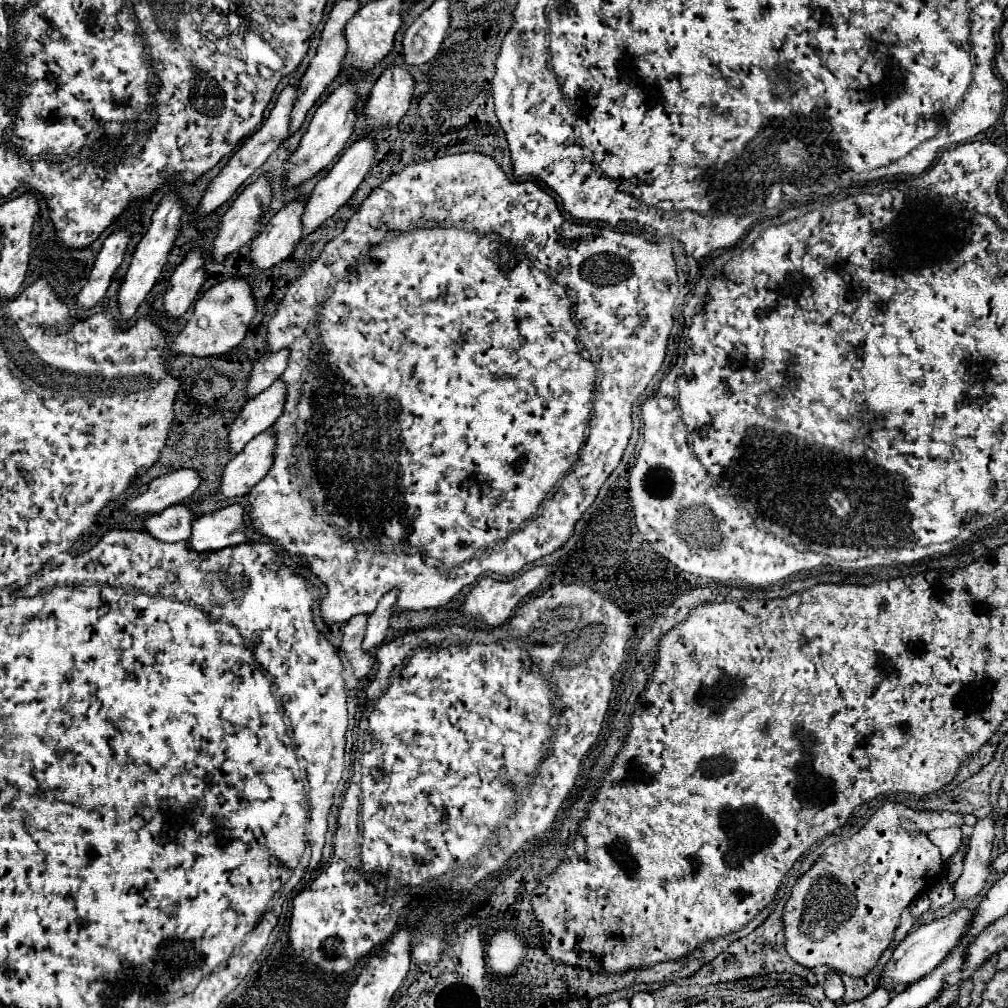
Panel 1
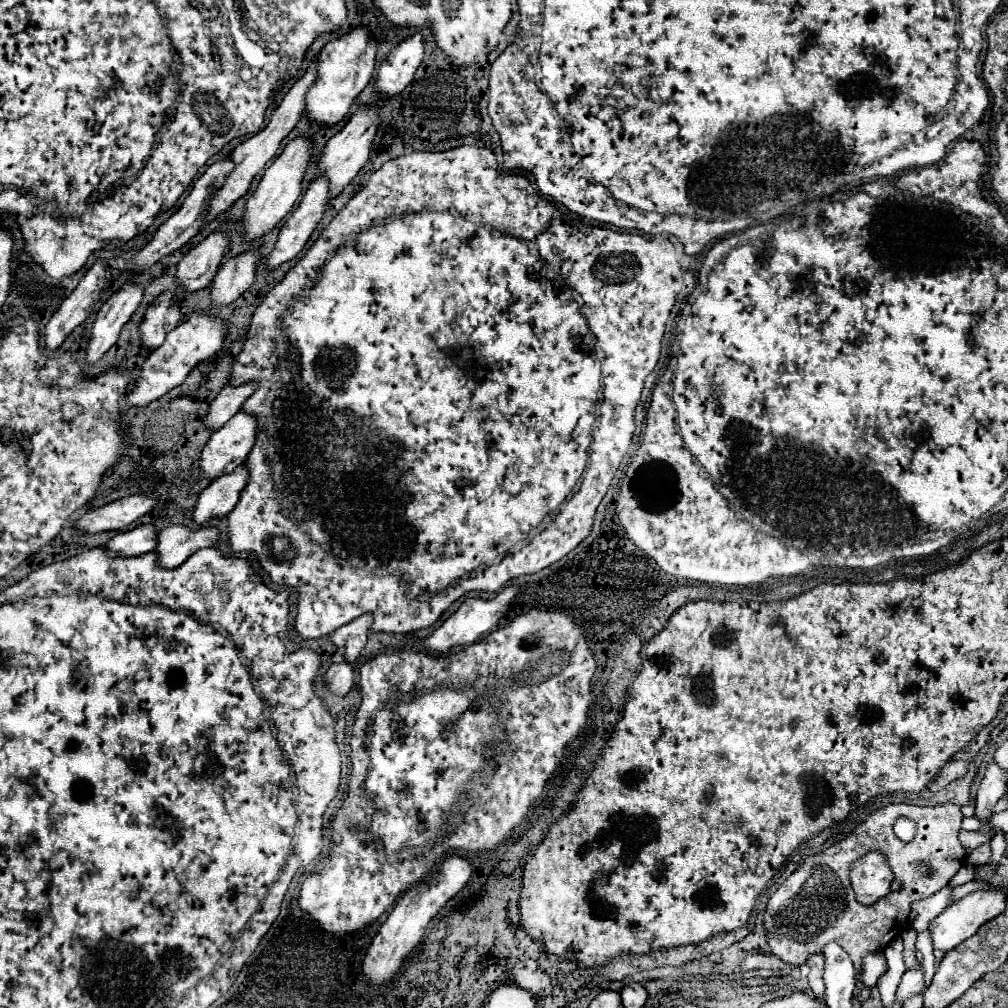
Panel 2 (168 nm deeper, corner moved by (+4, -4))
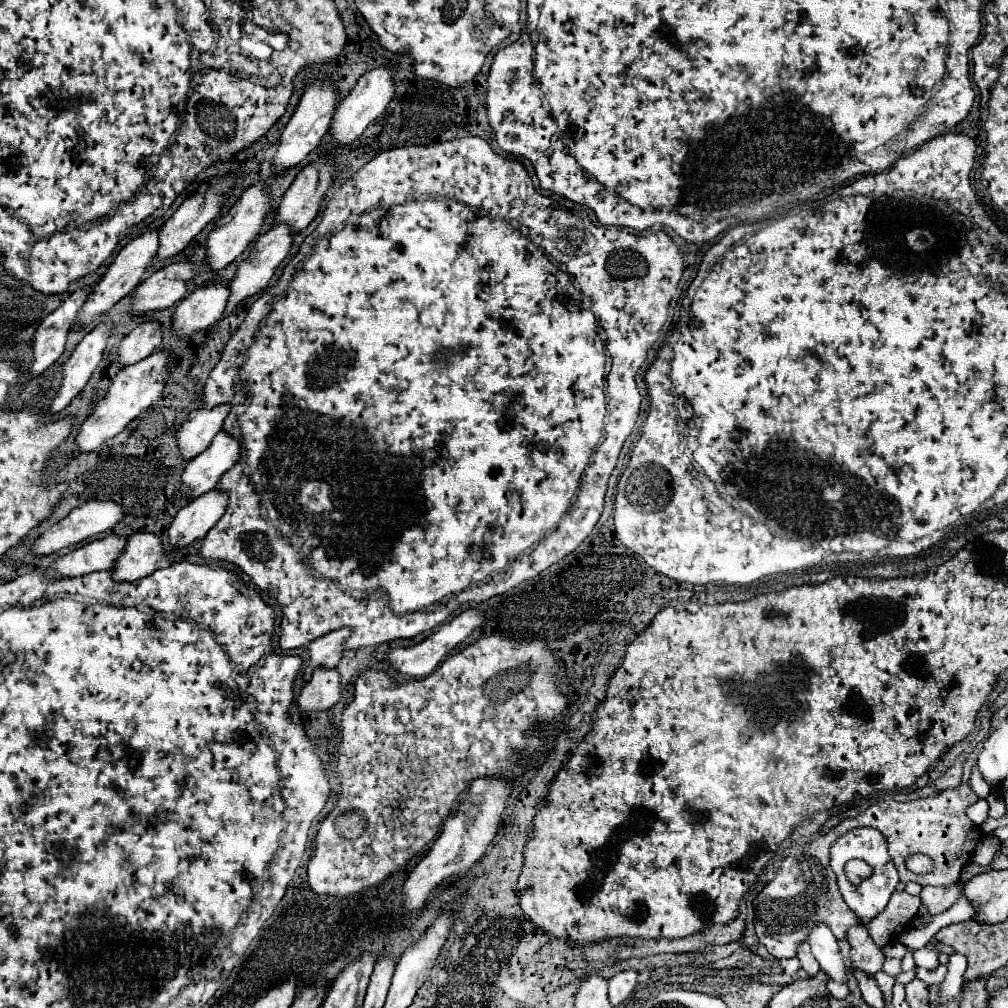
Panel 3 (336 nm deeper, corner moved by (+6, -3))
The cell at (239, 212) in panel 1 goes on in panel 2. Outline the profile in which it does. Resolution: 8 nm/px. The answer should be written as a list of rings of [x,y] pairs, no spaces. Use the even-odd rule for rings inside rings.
[[[220,229],[190,249],[176,267],[176,281],[180,287],[190,293],[206,289],[214,279],[216,269],[222,265],[226,247],[228,235],[224,229]]]

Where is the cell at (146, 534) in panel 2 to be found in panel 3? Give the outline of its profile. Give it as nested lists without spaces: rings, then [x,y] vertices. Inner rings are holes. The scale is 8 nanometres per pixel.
[[[110,534],[68,552],[52,564],[54,576],[84,576],[98,570],[110,570],[128,544],[126,536]]]

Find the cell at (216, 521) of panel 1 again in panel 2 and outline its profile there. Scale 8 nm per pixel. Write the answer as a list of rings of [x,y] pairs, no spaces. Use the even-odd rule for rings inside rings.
[[[170,525],[158,531],[158,565],[166,569],[176,569],[182,565],[192,553],[204,547],[214,547],[218,541],[218,531],[214,527],[202,527],[198,531],[190,531],[182,525]]]

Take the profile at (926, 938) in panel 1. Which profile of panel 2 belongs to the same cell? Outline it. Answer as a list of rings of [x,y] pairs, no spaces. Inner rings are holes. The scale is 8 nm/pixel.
[[[980,889],[980,891],[974,891],[966,897],[962,897],[960,901],[952,903],[936,919],[930,921],[930,933],[934,939],[934,949],[940,949],[940,951],[954,949],[956,945],[960,945],[962,941],[972,937],[980,925],[984,925],[986,921],[1004,913],[1004,909],[1006,909],[1006,891],[1000,891],[1000,889],[996,889],[996,891]]]

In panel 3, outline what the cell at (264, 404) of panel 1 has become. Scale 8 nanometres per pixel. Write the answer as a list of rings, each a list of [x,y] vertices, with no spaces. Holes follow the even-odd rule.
[[[220,430],[212,444],[192,458],[182,474],[182,492],[186,496],[200,496],[220,482],[222,474],[228,472],[240,460],[240,442],[226,430]]]

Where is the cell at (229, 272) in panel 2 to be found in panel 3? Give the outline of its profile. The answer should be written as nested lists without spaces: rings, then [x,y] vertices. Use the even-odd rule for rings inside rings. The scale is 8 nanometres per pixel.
[[[210,280],[204,286],[188,294],[174,312],[174,328],[182,336],[190,336],[196,330],[206,330],[222,318],[230,298],[228,282]]]

